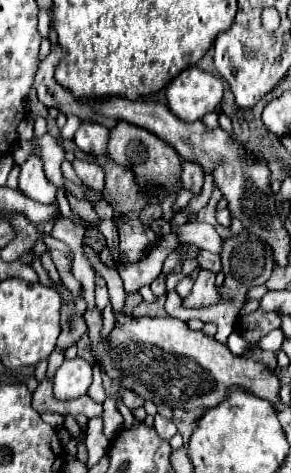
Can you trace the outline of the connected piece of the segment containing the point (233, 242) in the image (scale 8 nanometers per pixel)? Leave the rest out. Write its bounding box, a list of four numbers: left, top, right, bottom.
[165,233,275,344]

